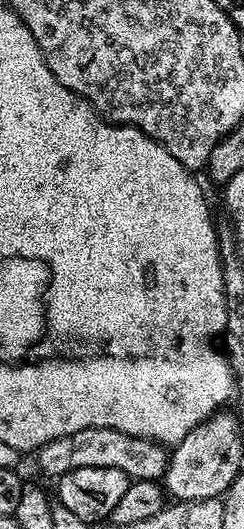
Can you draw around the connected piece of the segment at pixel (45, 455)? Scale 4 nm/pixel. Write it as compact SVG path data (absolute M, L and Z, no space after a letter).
M109 428L74 430L74 434L54 438L50 443L42 445L35 456L41 470L52 476L51 478L62 477L70 470L82 470L82 466L110 466L114 470L122 470L133 481L159 481L164 475L169 459L165 445Z

